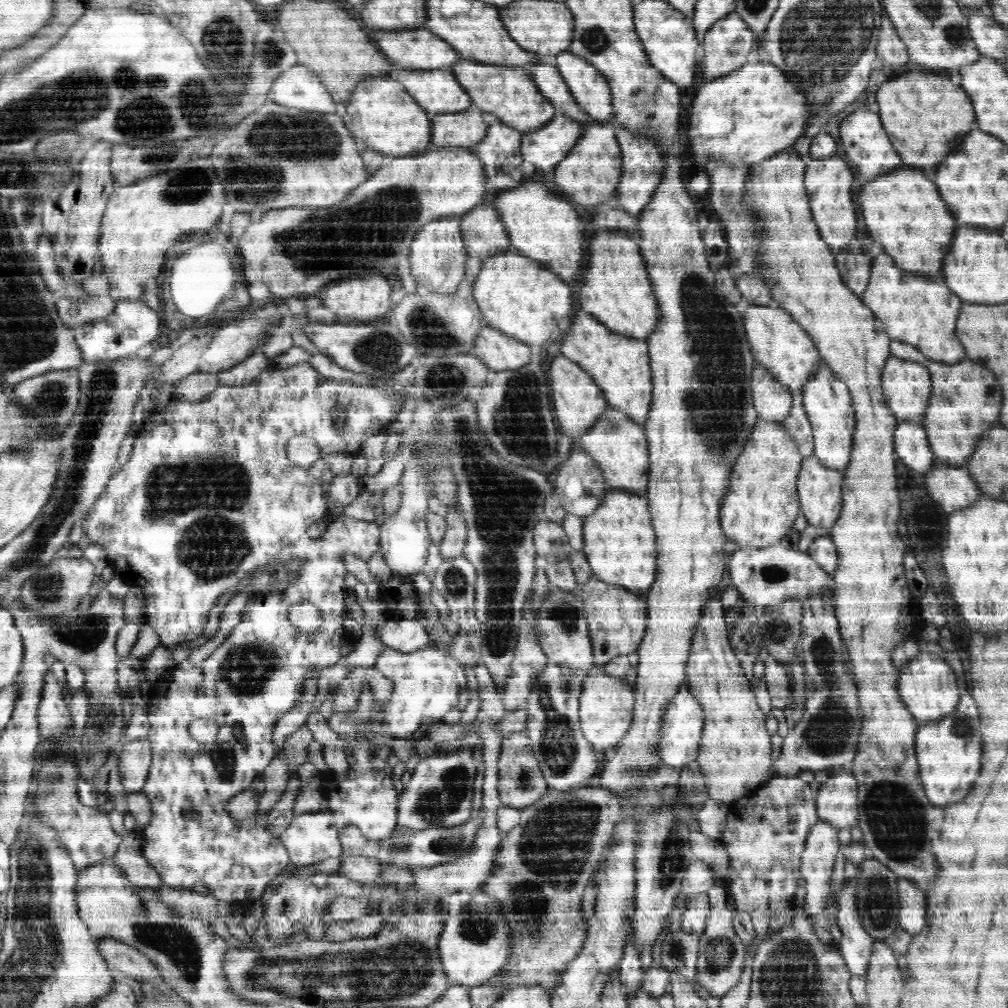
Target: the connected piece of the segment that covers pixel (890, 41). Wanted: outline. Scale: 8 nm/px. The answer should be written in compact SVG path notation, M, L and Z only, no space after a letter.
M884 12L883 25L880 27L880 40L878 40L878 58L882 66L888 68L910 65L909 54L904 41L898 36L896 29L889 21L889 16Z

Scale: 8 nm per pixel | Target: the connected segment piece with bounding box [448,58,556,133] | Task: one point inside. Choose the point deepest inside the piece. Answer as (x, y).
(510, 93)

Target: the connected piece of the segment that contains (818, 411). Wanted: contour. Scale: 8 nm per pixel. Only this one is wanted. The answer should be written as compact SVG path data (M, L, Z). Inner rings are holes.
M823 363L818 374L803 386L800 394L802 406L812 427L814 455L828 468L841 472L846 470L854 450L856 426L855 408L852 407L852 397L846 383L833 374L826 363Z

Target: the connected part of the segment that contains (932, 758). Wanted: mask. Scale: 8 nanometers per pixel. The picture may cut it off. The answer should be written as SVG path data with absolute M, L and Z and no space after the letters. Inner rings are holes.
M964 691L955 712L939 723L919 727L915 751L919 764L919 779L924 784L926 796L936 806L948 806L962 802L980 776L982 762L982 736L980 714L971 693Z

